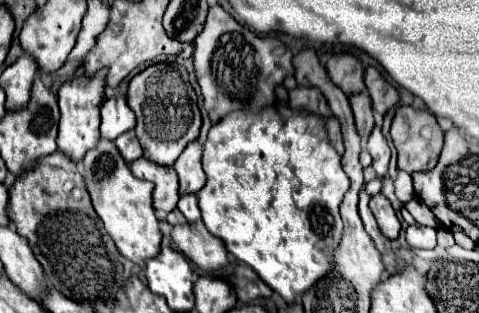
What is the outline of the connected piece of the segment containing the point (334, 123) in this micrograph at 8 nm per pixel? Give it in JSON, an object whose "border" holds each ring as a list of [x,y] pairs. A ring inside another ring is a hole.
{"border":[[[337,118],[327,120],[327,132],[329,132],[331,144],[335,146],[335,150],[337,150],[339,154],[343,154],[345,148],[343,148],[343,138],[341,138],[341,122],[339,122]]]}

